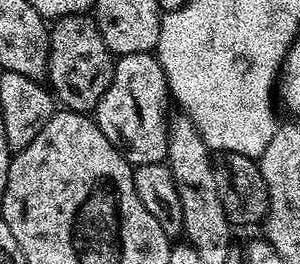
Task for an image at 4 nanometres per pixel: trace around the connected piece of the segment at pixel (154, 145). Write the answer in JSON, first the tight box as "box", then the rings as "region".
{"box":[95,52,171,164],"region":[[[153,52],[127,54],[114,63],[111,86],[95,109],[99,130],[124,154],[130,164],[159,164],[169,155],[171,93]]]}

